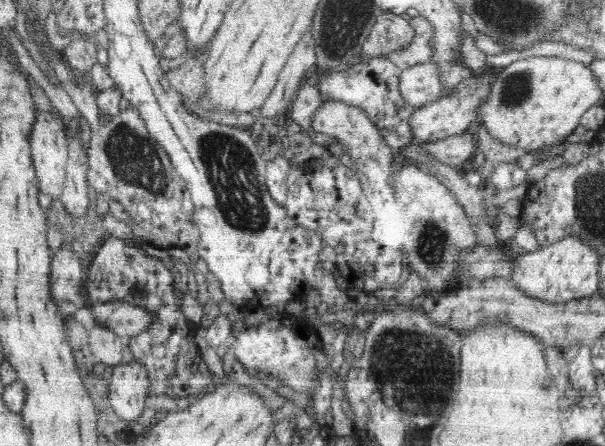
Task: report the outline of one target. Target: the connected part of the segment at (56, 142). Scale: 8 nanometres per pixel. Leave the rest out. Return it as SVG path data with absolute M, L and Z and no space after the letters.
M37 111L36 119L30 131L30 151L36 172L39 191L50 195L54 200L61 195L66 179L66 163L68 163L68 137L63 118L52 112Z

